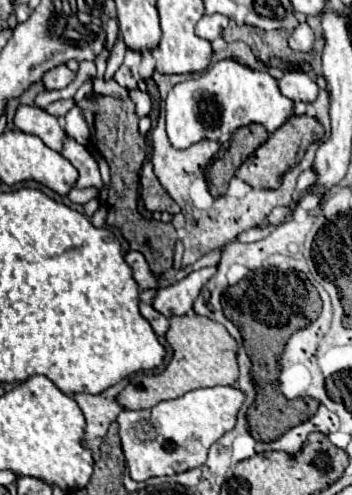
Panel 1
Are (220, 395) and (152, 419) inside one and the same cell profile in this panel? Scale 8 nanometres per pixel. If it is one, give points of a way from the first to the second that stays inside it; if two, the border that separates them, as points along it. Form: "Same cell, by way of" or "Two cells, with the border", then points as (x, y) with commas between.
Same cell, by way of (186, 414)

